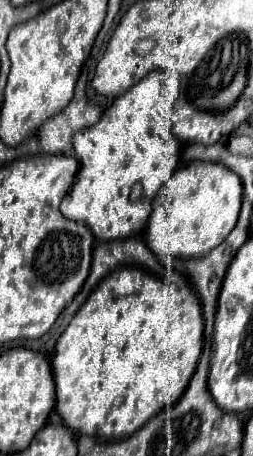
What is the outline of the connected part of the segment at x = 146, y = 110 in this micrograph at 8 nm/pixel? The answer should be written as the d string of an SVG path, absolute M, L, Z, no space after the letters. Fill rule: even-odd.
M157 69L145 75L137 85L133 85L133 89L117 97L113 105L97 121L97 125L91 125L89 129L77 131L73 135L73 149L75 149L75 159L79 163L79 173L73 187L61 201L61 213L67 219L85 223L93 231L97 241L127 239L143 231L151 213L153 197L157 197L161 185L169 181L171 173L185 167L179 165L179 143L172 129L173 107L177 103L179 89L181 89L181 81L177 71Z

